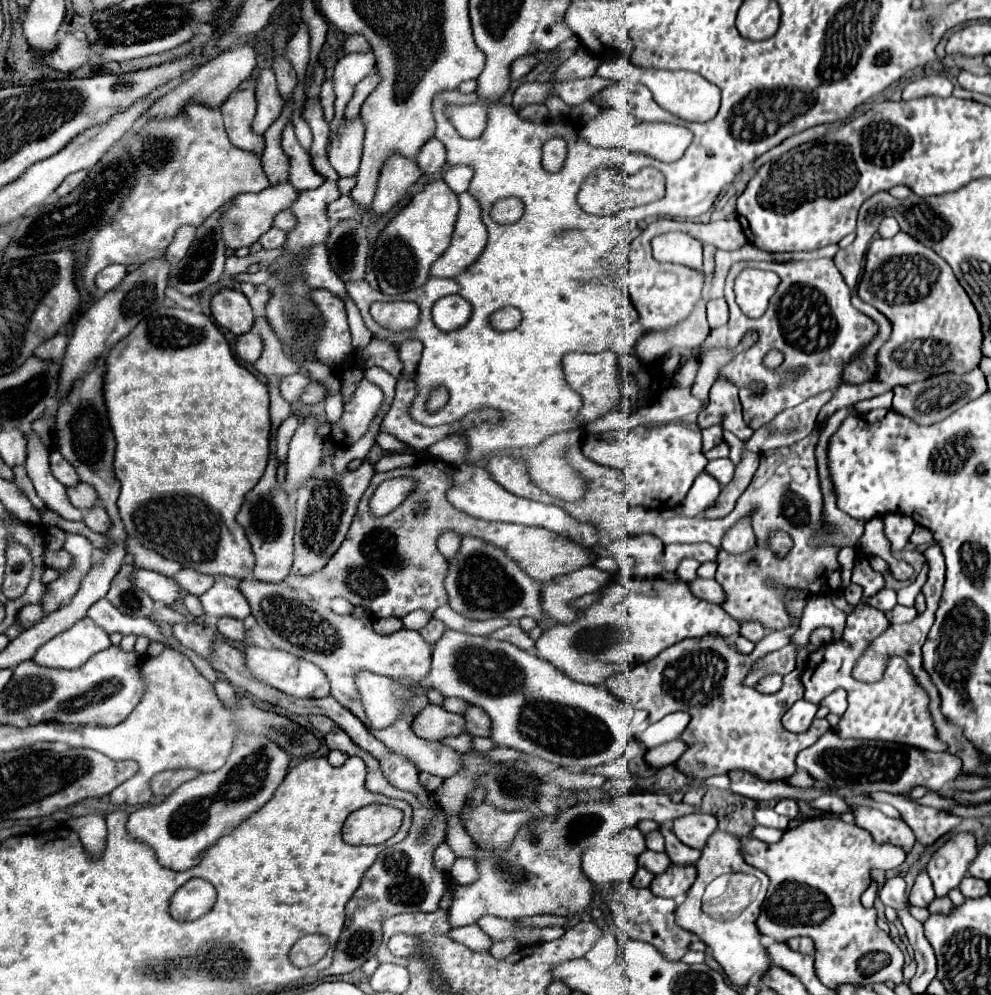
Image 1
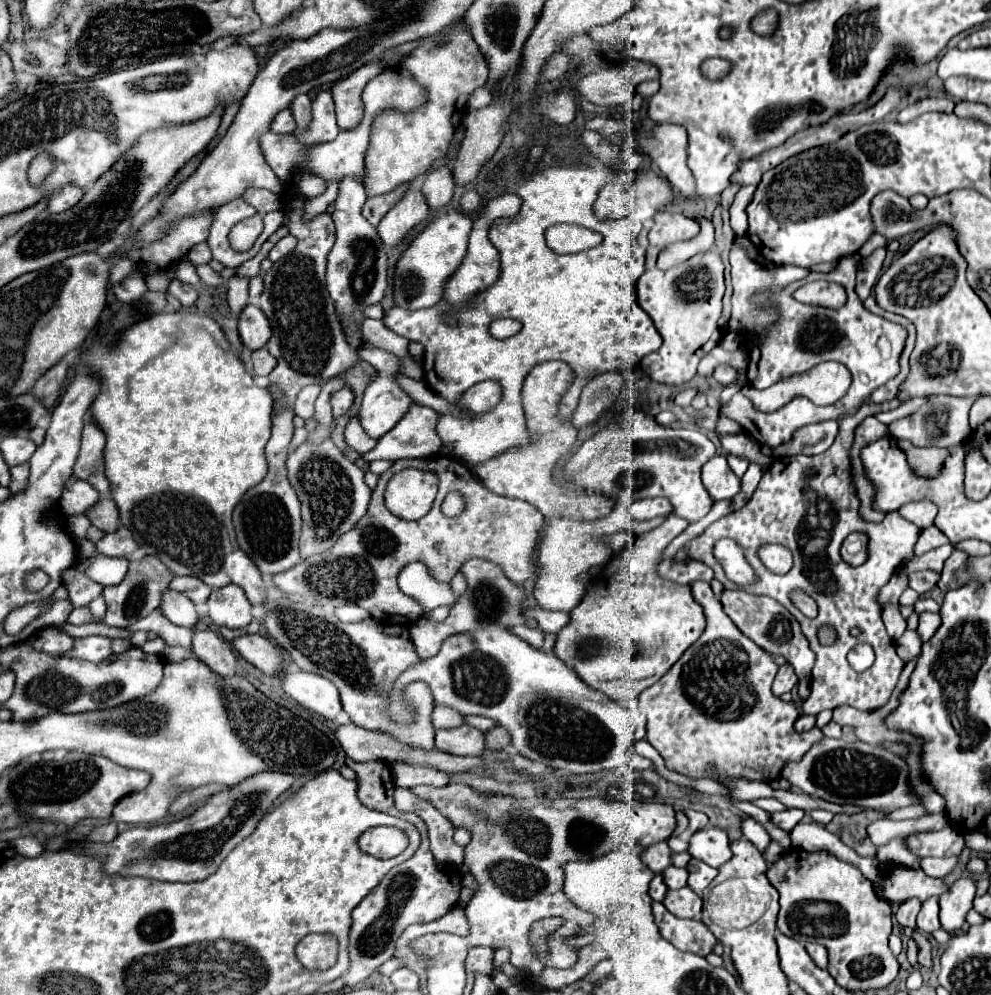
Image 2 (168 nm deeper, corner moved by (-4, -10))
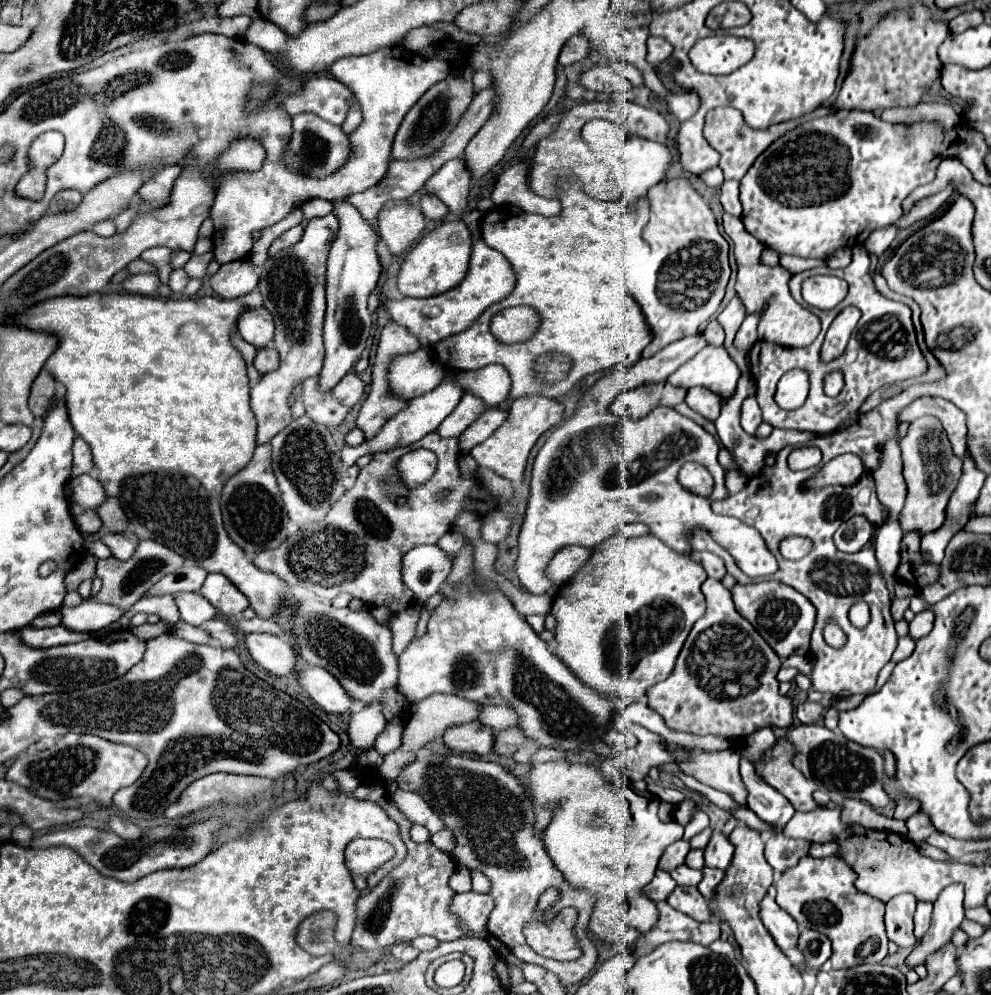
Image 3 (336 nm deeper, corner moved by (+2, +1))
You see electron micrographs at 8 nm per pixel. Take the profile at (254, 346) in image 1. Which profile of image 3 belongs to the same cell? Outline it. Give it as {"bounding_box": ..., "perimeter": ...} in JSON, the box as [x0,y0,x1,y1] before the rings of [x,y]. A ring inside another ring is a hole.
{"bounding_box":[254,346,278,374],"perimeter":[[[266,346],[266,348],[260,348],[256,352],[256,358],[254,358],[254,366],[256,370],[262,374],[262,372],[270,372],[278,366],[278,352],[272,348],[272,346]]]}

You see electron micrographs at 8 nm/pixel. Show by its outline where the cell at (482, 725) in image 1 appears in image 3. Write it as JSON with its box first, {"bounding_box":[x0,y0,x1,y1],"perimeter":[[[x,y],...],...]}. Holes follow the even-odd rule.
{"bounding_box":[494,726,526,756],"perimeter":[[[514,726],[514,728],[506,728],[502,732],[494,734],[494,752],[502,754],[502,756],[512,756],[514,750],[526,740],[526,736]]]}

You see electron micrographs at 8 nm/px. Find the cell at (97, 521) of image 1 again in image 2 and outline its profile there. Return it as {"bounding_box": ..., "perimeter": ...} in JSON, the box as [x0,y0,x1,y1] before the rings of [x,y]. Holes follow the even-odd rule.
{"bounding_box":[96,527,138,559],"perimeter":[[[120,527],[116,533],[108,533],[104,539],[96,543],[96,551],[106,557],[120,557],[128,559],[138,549],[138,543],[134,541],[132,533],[126,527]]]}

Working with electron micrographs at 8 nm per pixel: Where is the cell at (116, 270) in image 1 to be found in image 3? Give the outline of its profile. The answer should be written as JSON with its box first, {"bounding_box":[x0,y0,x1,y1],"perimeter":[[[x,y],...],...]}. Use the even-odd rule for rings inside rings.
{"bounding_box":[122,274,160,296],"perimeter":[[[136,274],[136,276],[128,276],[122,282],[122,288],[130,294],[140,294],[140,296],[152,296],[156,294],[160,280],[156,274]]]}

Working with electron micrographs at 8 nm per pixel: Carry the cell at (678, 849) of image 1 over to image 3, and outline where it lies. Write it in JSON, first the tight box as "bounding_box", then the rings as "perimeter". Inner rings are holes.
{"bounding_box":[698,866,724,898],"perimeter":[[[704,866],[702,868],[702,880],[700,880],[700,884],[698,884],[698,890],[700,890],[700,894],[704,896],[704,898],[712,898],[712,892],[714,892],[714,888],[720,884],[720,880],[724,878],[724,870],[720,870],[720,868],[710,868],[710,866]]]}

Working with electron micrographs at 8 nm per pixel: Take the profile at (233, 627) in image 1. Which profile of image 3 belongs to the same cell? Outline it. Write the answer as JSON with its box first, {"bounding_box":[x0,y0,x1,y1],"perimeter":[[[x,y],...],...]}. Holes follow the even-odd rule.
{"bounding_box":[246,634,294,676],"perimeter":[[[246,634],[246,648],[256,664],[276,676],[286,676],[294,670],[294,648],[276,634]]]}

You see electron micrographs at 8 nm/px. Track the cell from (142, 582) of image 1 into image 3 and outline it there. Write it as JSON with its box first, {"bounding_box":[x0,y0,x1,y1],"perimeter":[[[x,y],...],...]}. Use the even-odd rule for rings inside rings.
{"bounding_box":[174,592,216,626],"perimeter":[[[178,592],[174,594],[174,602],[180,610],[180,618],[192,626],[200,626],[216,616],[216,608],[202,594]]]}

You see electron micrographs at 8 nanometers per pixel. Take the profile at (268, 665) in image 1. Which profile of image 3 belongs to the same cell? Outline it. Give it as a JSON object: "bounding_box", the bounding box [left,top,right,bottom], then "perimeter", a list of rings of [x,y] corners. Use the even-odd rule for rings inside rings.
{"bounding_box":[298,664,354,714],"perimeter":[[[304,664],[298,670],[298,682],[306,690],[306,694],[330,714],[340,714],[352,710],[354,706],[354,700],[344,692],[338,680],[320,666]]]}

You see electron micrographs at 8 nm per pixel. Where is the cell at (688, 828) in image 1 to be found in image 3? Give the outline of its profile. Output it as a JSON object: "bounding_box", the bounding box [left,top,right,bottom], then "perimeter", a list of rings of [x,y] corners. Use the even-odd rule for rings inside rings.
{"bounding_box":[704,830,734,870],"perimeter":[[[712,830],[710,842],[708,842],[708,846],[704,848],[706,866],[726,870],[728,864],[730,864],[730,860],[732,860],[732,852],[734,852],[734,846],[730,844],[730,840],[728,840],[722,832]]]}

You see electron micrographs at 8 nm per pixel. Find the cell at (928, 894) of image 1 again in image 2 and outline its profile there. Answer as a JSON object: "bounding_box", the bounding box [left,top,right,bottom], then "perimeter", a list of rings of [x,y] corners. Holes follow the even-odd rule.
{"bounding_box":[918,899,940,933],"perimeter":[[[926,899],[918,913],[918,929],[922,933],[932,933],[940,929],[938,923],[938,899]]]}

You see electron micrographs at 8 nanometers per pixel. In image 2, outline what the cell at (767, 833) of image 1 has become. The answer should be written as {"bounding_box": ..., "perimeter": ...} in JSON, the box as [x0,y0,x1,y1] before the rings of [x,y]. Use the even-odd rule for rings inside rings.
{"bounding_box":[742,817,770,851],"perimeter":[[[750,817],[742,819],[742,835],[748,837],[760,851],[764,851],[766,845],[770,843],[770,835],[766,833],[766,829],[758,821],[754,821]]]}

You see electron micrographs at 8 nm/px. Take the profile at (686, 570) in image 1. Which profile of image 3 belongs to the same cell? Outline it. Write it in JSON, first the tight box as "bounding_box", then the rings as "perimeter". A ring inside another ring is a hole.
{"bounding_box":[646,578,794,742],"perimeter":[[[706,578],[702,594],[708,604],[706,614],[688,634],[674,664],[674,672],[646,690],[648,706],[676,732],[696,736],[714,734],[730,742],[746,740],[752,732],[766,726],[790,728],[794,706],[790,696],[782,696],[778,692],[776,672],[782,664],[780,658],[754,630],[754,626],[736,612],[732,594],[720,580]],[[740,676],[746,676],[746,684],[742,684]],[[734,682],[738,682],[740,688],[728,688],[728,684]]]}

